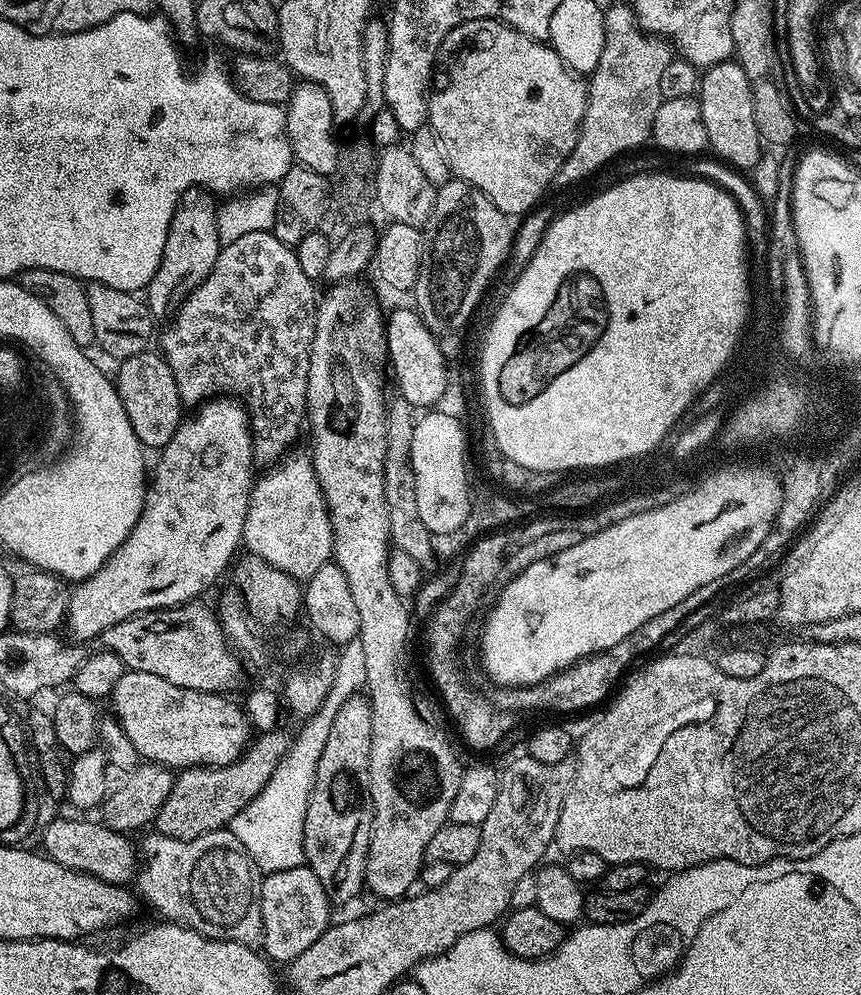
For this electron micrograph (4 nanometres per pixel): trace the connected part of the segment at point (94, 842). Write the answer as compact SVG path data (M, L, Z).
M52 820L43 825L44 848L47 859L58 862L64 868L78 870L85 876L93 876L106 884L127 885L138 871L138 852L123 832L115 832L103 822L92 820Z

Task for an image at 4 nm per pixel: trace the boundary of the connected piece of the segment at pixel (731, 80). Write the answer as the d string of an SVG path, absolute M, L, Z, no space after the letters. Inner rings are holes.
M735 59L723 60L713 68L703 69L700 77L698 99L702 110L702 122L706 122L708 148L716 151L715 154L724 164L736 170L751 170L760 161L762 141L758 134L758 126L754 126L754 98L752 97L753 81L748 80L740 63Z

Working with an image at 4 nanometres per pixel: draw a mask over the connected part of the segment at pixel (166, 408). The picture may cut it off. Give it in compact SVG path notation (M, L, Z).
M145 350L133 356L123 357L119 364L120 369L114 372L114 383L140 443L148 450L164 448L166 442L174 438L182 422L182 405L178 394L178 382L174 382L174 370L170 370L163 355L156 350Z

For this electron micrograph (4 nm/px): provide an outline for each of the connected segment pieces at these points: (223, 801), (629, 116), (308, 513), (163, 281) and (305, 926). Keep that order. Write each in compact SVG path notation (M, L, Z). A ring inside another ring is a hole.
M281 730L265 731L249 743L239 760L221 768L197 766L185 768L172 781L170 794L158 810L154 828L161 836L189 840L207 832L227 829L255 796L264 789L274 774L278 762L288 753L290 736Z
M631 3L612 4L604 8L602 58L598 58L598 66L590 73L590 79L587 81L588 101L580 123L580 133L574 142L574 150L558 170L555 179L557 185L576 184L579 180L586 179L595 168L610 163L615 156L620 156L623 152L638 147L639 144L649 143L654 114L658 114L658 106L661 102L662 70L670 66L672 59L674 59L672 45L659 36L645 33L644 29L636 23L636 15L632 13Z
M289 454L279 461L264 477L257 479L252 485L252 501L248 503L246 526L244 527L243 547L251 555L262 558L270 566L282 570L288 576L293 576L298 582L307 582L324 564L333 559L332 519L322 494L322 486L316 477L311 455L295 456Z
M203 186L188 188L184 197L180 199L168 231L162 262L146 289L146 303L153 317L160 318L164 315L167 317L175 313L186 297L214 270L222 247L216 221L218 211L216 200L217 197Z
M306 866L267 873L259 881L260 917L262 918L262 952L269 961L287 962L298 958L330 927L330 901L314 873Z

